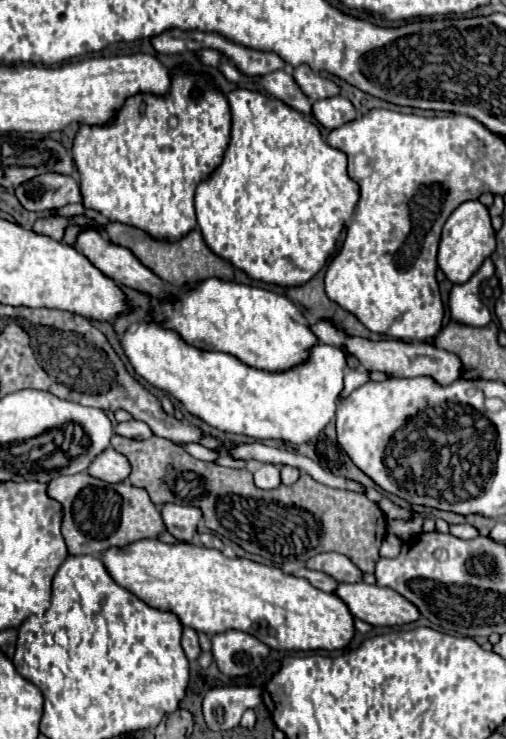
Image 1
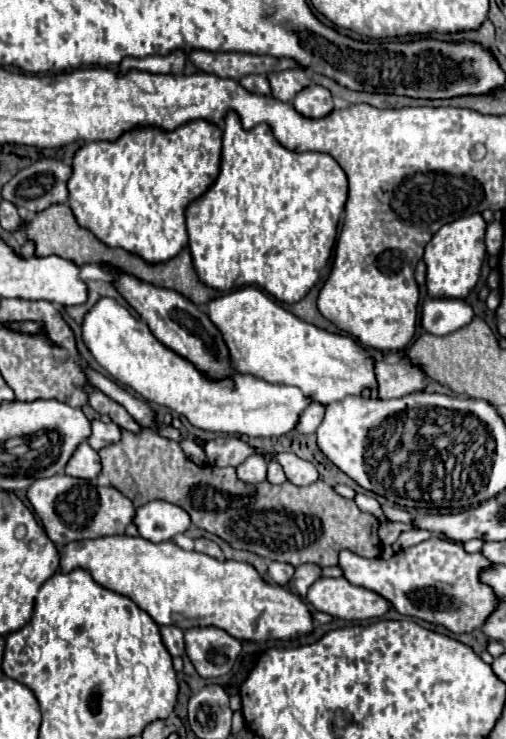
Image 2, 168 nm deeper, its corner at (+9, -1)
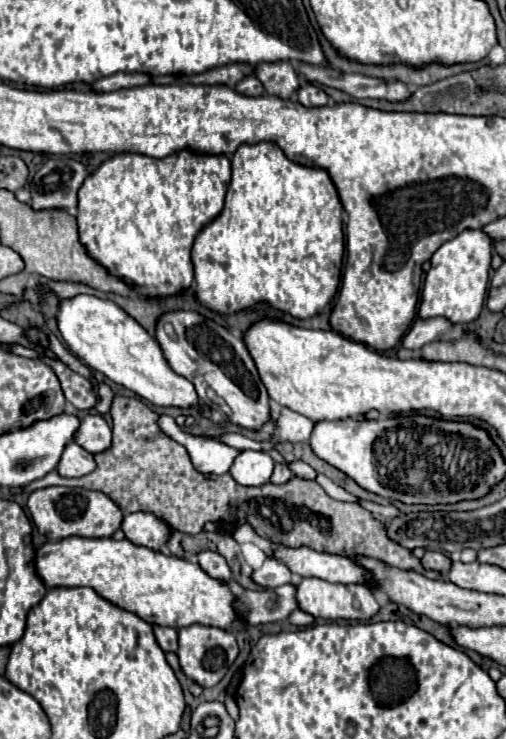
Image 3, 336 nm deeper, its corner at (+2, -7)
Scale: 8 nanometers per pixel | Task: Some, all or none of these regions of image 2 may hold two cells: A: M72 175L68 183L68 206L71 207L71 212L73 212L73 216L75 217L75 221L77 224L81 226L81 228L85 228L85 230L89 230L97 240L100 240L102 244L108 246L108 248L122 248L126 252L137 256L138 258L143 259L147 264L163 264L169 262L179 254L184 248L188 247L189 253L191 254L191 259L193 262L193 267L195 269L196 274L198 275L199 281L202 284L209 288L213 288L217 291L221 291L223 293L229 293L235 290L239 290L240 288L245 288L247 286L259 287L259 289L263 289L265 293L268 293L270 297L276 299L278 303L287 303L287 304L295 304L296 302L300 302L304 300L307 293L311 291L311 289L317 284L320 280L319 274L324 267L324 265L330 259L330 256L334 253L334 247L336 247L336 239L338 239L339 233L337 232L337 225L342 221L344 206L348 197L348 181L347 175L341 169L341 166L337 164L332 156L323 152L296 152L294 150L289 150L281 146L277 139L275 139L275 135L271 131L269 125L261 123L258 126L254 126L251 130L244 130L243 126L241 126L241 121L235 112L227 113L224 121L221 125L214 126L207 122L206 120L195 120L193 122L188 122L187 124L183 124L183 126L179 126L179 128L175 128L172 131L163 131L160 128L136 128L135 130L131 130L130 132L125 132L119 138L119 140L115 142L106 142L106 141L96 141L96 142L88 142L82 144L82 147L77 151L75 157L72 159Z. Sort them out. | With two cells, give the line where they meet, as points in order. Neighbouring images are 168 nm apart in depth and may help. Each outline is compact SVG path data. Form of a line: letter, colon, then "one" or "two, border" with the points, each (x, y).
A: two, border (221, 125), (221, 156), (218, 176), (185, 211), (188, 246)

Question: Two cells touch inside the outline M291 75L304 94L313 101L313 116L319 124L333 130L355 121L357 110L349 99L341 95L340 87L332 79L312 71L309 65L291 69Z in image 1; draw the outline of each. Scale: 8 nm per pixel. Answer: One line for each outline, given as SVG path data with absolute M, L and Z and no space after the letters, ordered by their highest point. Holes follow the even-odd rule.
M309 65L291 69L291 75L310 101L321 101L324 98L341 95L340 87L332 79L324 78L319 72L312 71Z
M343 95L314 101L312 112L315 120L326 129L339 129L341 125L355 121L358 112L349 99Z

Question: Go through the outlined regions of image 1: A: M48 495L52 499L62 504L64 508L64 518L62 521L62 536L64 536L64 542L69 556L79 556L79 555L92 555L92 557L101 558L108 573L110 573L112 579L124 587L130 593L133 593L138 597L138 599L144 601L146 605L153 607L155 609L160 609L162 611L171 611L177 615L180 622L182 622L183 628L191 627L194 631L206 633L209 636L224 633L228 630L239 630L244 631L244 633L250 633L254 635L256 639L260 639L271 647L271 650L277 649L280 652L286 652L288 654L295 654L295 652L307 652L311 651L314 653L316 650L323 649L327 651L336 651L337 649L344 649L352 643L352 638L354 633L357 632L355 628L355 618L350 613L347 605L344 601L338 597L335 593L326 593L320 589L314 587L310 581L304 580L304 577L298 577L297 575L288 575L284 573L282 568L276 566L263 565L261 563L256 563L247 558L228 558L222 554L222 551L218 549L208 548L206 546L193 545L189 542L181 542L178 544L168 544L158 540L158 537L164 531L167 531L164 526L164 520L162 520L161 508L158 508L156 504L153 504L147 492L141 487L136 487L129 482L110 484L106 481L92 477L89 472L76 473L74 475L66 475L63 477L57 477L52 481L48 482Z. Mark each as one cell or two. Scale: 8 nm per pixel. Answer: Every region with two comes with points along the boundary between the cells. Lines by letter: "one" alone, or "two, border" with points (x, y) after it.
A: two, border (155, 538), (141, 538), (124, 546), (111, 546), (101, 555), (101, 558)

